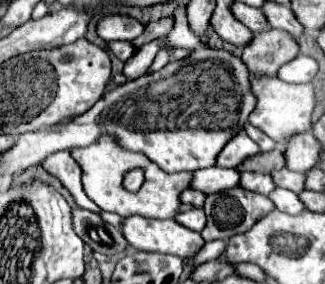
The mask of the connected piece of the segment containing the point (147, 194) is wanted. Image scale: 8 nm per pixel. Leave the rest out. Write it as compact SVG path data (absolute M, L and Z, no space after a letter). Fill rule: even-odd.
M101 137L95 145L83 149L71 149L71 155L83 169L83 189L89 199L99 205L101 211L111 211L125 217L141 215L149 219L171 219L179 209L179 193L187 189L191 173L165 173L153 161L149 161L143 153L133 153L121 149L111 137ZM141 167L145 169L145 181L137 193L129 193L123 189L123 175L129 169Z

